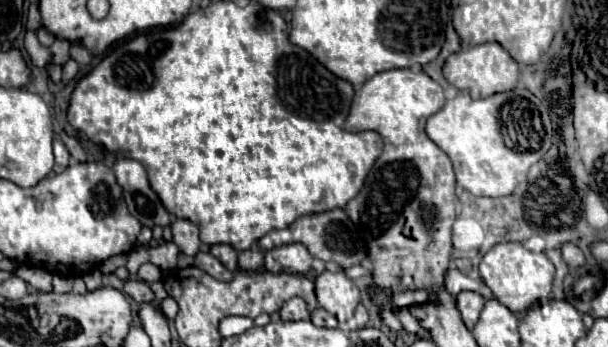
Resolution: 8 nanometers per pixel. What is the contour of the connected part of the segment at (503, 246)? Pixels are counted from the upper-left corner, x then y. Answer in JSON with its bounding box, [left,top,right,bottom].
[481,243,555,313]

